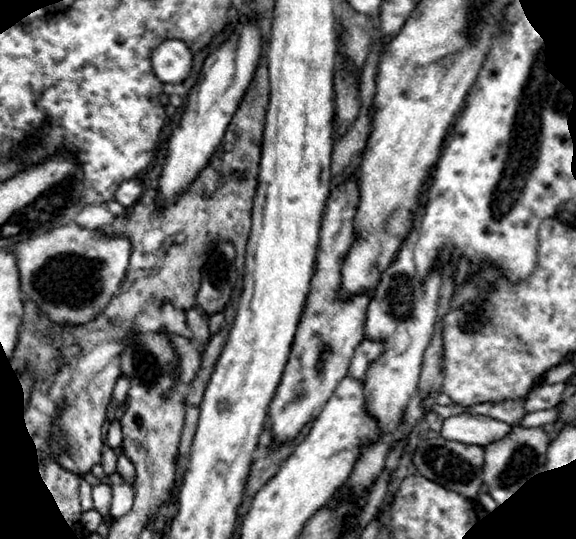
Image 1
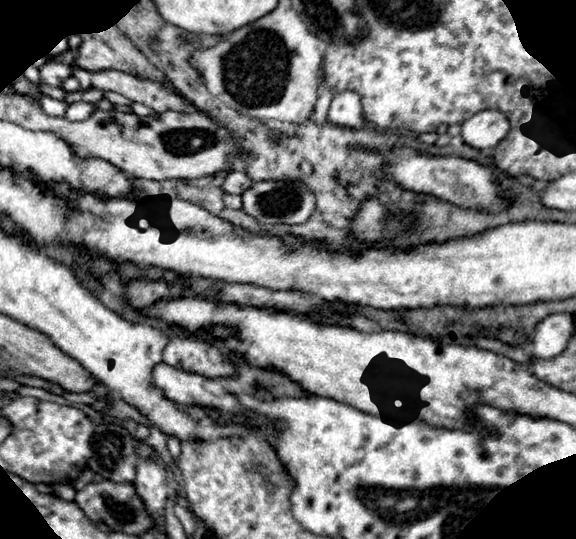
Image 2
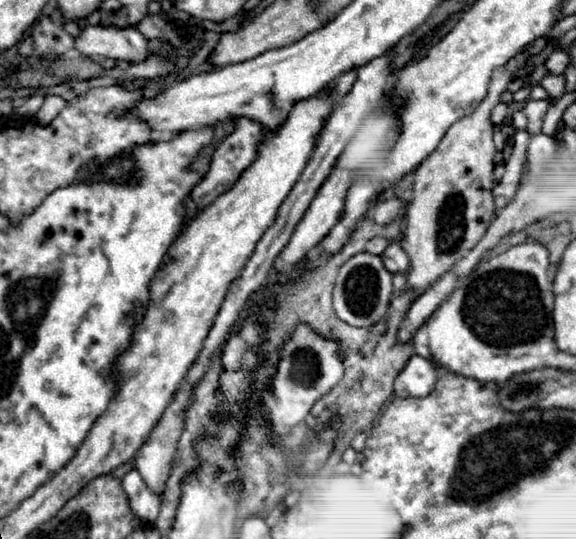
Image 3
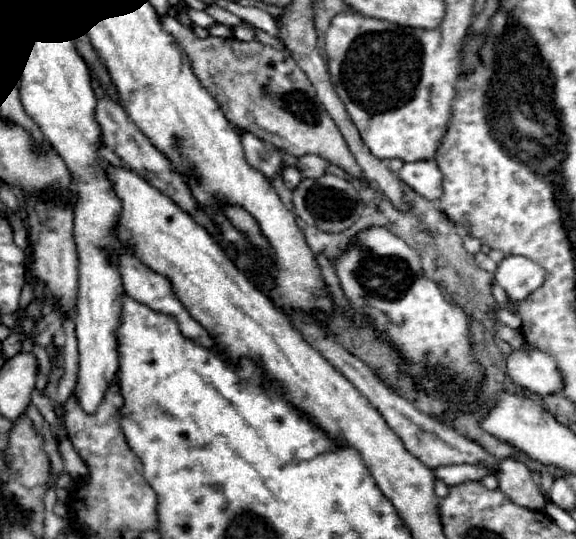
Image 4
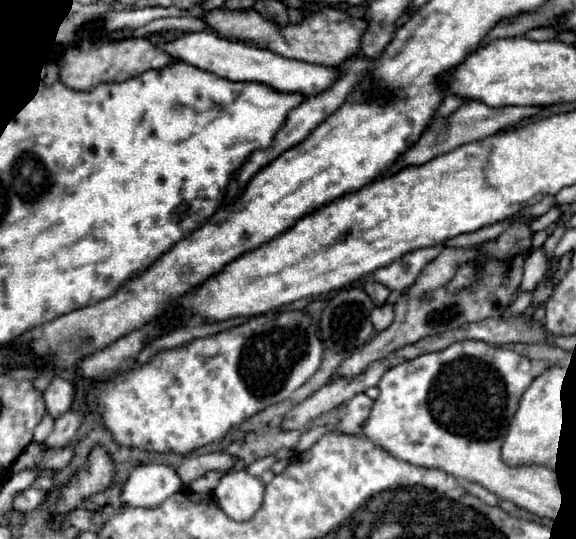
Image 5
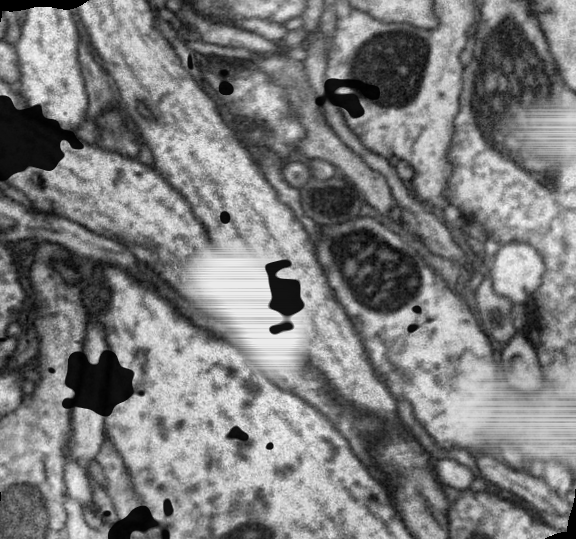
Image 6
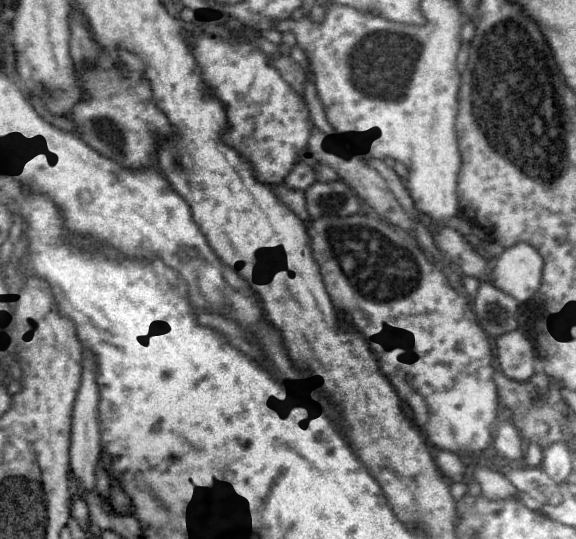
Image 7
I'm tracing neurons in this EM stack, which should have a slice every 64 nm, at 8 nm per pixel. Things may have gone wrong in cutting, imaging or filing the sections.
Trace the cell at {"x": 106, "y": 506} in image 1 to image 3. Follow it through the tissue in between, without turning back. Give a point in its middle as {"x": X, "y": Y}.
{"x": 534, "y": 111}

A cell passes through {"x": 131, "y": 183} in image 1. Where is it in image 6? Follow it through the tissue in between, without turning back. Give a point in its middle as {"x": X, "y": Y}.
{"x": 406, "y": 172}

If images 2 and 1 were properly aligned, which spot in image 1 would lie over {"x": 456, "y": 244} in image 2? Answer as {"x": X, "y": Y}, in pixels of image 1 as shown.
{"x": 276, "y": 95}

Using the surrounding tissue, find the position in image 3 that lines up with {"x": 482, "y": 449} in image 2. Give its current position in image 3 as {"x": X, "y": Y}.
{"x": 53, "y": 393}

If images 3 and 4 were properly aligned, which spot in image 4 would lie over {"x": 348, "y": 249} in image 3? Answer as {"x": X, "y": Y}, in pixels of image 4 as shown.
{"x": 284, "y": 206}

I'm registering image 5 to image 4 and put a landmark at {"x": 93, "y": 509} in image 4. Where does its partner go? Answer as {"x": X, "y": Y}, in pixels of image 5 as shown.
{"x": 88, "y": 34}

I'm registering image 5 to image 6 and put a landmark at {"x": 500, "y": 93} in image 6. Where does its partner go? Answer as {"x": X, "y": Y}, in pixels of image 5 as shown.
{"x": 424, "y": 514}

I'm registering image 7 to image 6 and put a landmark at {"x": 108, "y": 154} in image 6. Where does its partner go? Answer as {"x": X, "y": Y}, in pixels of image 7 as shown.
{"x": 106, "y": 153}

